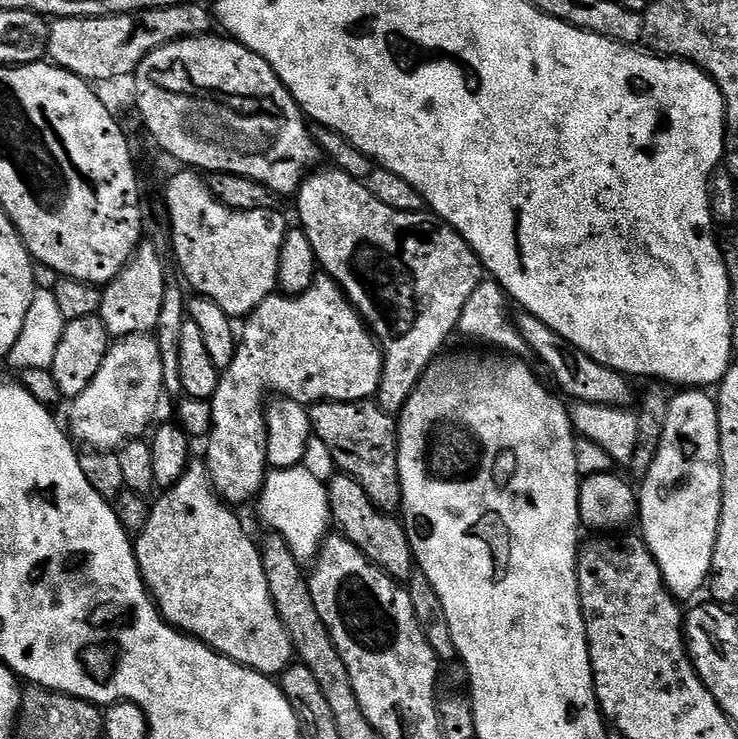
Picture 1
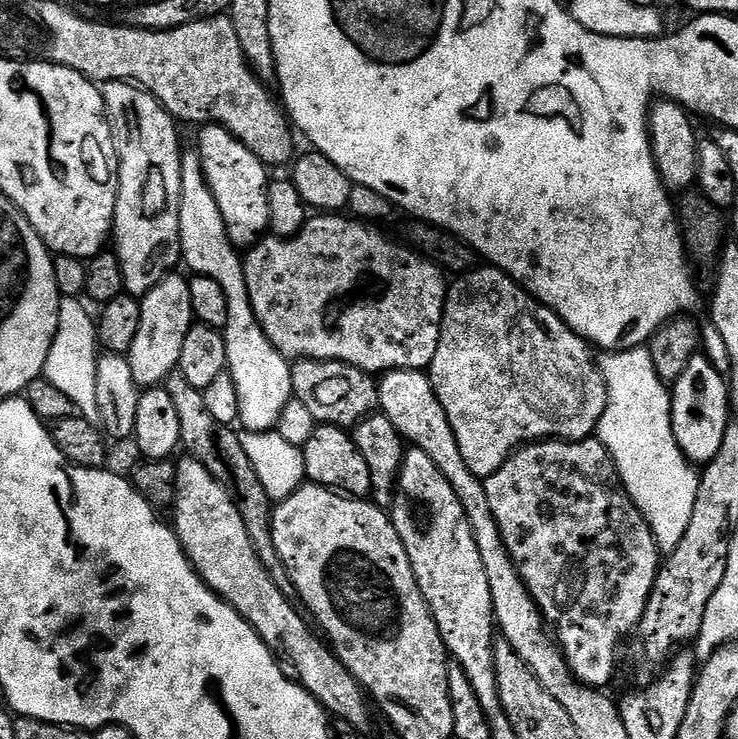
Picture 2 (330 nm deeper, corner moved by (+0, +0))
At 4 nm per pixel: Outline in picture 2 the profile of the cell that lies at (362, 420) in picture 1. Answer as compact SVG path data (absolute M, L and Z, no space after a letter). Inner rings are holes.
M297 360L292 364L292 395L298 402L302 402L307 410L310 410L317 425L332 424L336 428L345 430L355 429L360 421L379 409L379 389L377 377L373 373L343 364L341 360Z

